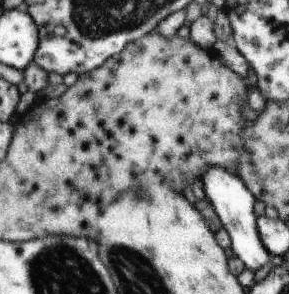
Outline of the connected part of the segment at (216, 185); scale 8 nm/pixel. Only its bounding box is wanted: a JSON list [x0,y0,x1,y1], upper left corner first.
[199,167,270,272]

